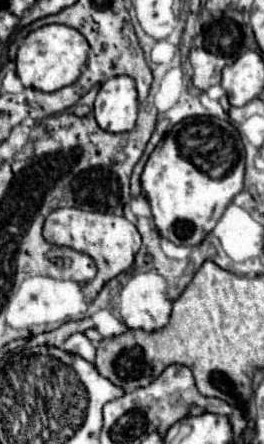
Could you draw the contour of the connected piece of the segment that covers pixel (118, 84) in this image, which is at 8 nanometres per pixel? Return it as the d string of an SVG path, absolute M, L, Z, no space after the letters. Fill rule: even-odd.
M117 76L101 84L93 112L101 130L121 134L133 130L137 108L139 102L133 80L129 76Z

